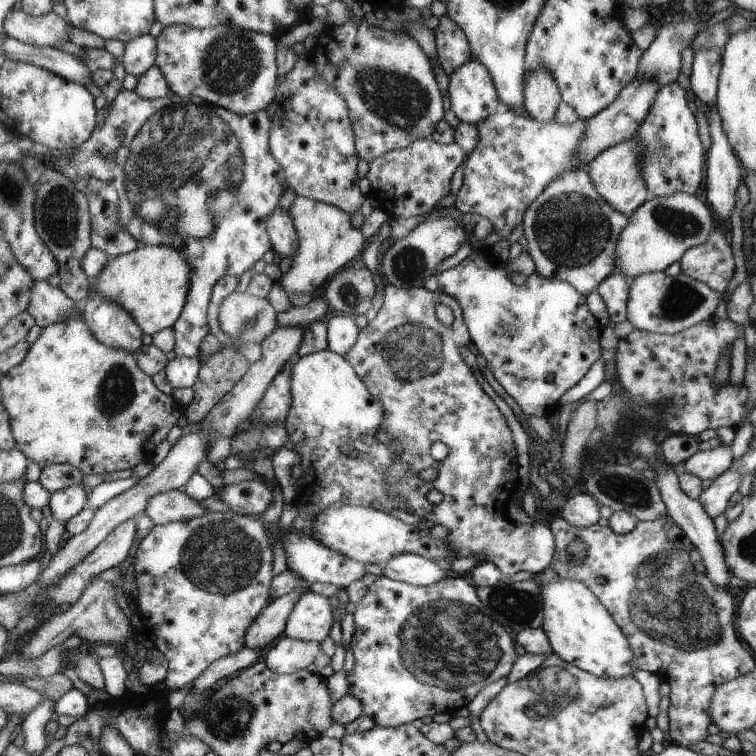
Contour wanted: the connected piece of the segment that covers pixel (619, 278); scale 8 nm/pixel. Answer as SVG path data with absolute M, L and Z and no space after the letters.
M618 268L608 278L604 278L604 281L595 289L606 304L612 325L626 321L629 289L630 280Z

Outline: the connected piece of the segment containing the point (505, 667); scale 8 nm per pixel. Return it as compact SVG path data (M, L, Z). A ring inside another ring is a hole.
M453 573L448 578L430 586L414 586L409 583L391 580L383 575L368 586L366 596L356 604L356 610L353 614L356 630L348 647L350 657L348 684L351 687L348 694L354 696L354 698L360 698L360 702L364 704L363 714L374 718L377 726L396 727L400 724L412 723L414 720L426 718L426 716L434 717L441 713L453 714L462 707L468 707L468 704L476 698L476 694L484 686L496 682L499 678L508 677L508 674L511 673L512 666L516 663L514 640L495 619L490 618L479 596L476 596L476 590L472 584L468 584L464 580L464 576Z

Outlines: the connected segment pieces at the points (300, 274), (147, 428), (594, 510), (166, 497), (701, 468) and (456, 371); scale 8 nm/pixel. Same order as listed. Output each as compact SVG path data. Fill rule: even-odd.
M297 196L290 206L290 214L294 218L299 248L292 259L292 266L275 283L288 295L300 293L315 295L321 292L329 276L350 264L350 260L360 252L365 237L362 236L360 228L352 228L350 214L338 206Z
M82 305L79 309L64 322L43 328L28 359L1 380L6 394L3 404L12 414L16 441L42 470L52 464L67 463L86 475L99 475L134 469L143 462L150 463L156 446L177 425L185 408L155 386L155 380L140 369L135 352L103 344L84 320Z
M576 494L568 498L562 508L562 517L576 527L588 527L598 523L601 506L590 494Z
M183 489L160 492L150 496L144 513L155 525L164 525L176 520L192 520L207 512L199 501L190 499Z
M724 444L714 449L697 450L684 462L684 470L703 480L715 480L730 468L733 462L732 448Z
M385 283L384 302L373 317L359 331L356 343L344 358L355 367L356 374L367 384L372 396L384 406L384 424L380 426L377 438L384 444L394 446L394 450L400 454L390 466L386 482L393 490L398 490L412 516L423 519L420 523L422 526L432 522L434 526L448 528L445 540L452 546L454 556L458 556L458 559L478 556L478 562L492 562L506 577L520 571L541 573L555 557L555 534L544 521L516 526L508 520L508 504L514 496L512 492L518 492L518 452L514 448L514 438L506 416L484 392L462 358L460 348L467 347L472 341L458 300L423 287L406 290ZM438 304L445 304L454 312L452 326L444 326L436 317ZM435 442L443 442L450 448L448 456L440 462L434 460L430 453L430 447ZM428 468L438 470L438 476L430 482L419 476ZM433 488L444 496L440 504L431 504L426 498Z

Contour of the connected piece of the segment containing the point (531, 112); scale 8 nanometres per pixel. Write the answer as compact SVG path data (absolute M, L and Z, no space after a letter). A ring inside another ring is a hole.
M537 64L528 72L526 93L524 94L524 113L539 122L554 121L556 108L563 101L559 84L556 83L548 66Z

